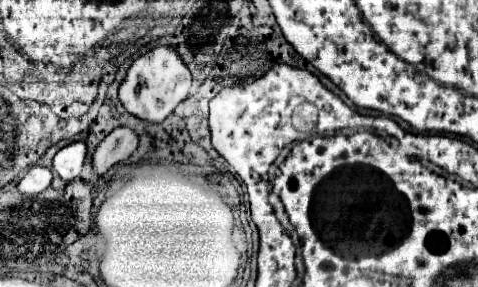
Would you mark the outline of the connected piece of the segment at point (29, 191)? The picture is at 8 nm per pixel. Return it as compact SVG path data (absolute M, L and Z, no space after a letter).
M31 167L23 179L17 183L17 191L21 195L39 195L41 191L45 191L51 185L53 173L47 167Z

